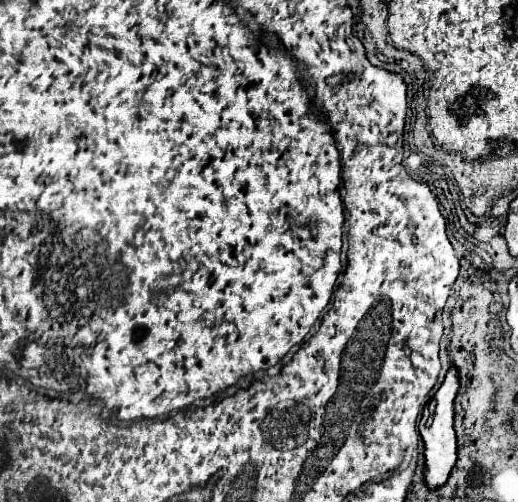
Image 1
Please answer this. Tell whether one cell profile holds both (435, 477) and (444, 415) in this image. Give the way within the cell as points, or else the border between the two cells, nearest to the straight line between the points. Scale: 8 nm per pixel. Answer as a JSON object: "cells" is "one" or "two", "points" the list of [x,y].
{"cells":"one","points":[[437,446]]}

